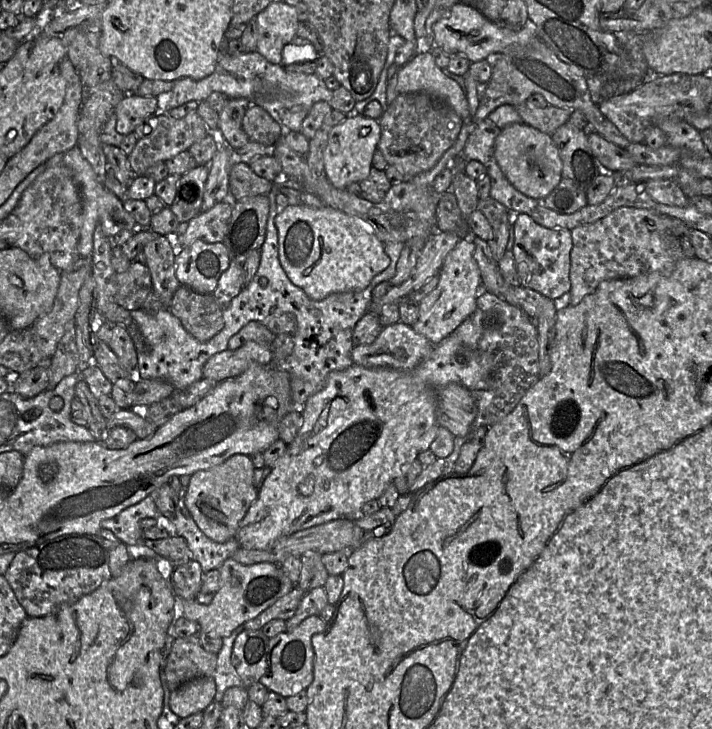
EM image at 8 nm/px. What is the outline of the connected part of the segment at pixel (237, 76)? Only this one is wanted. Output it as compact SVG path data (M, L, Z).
M221 47L212 74L200 80L181 78L175 81L168 109L189 101L205 101L213 92L224 93L229 98L245 98L266 110L285 131L294 132L300 132L303 120L316 102L329 103L333 96L325 80L315 74L287 71L285 66L270 63L257 51L229 55Z

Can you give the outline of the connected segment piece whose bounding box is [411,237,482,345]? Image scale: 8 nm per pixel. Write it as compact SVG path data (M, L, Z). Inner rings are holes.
M462 238L450 251L438 273L438 285L419 303L419 317L411 327L433 345L451 335L476 309L482 282L480 269L474 259L475 244L472 238Z

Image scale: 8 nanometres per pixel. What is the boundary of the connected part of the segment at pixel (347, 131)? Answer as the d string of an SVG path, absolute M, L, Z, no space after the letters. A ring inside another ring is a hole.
M362 115L346 116L345 120L329 132L324 150L324 170L330 183L337 189L346 189L353 182L365 180L372 168L373 154L380 140L380 126L377 119Z

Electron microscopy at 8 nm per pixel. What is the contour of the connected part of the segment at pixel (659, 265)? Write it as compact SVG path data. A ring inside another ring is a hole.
M622 207L604 218L571 230L573 246L570 252L569 304L577 305L584 297L592 294L600 282L610 279L629 278L649 272L671 272L683 258L695 257L688 238L689 225L671 216L660 214L654 209Z

